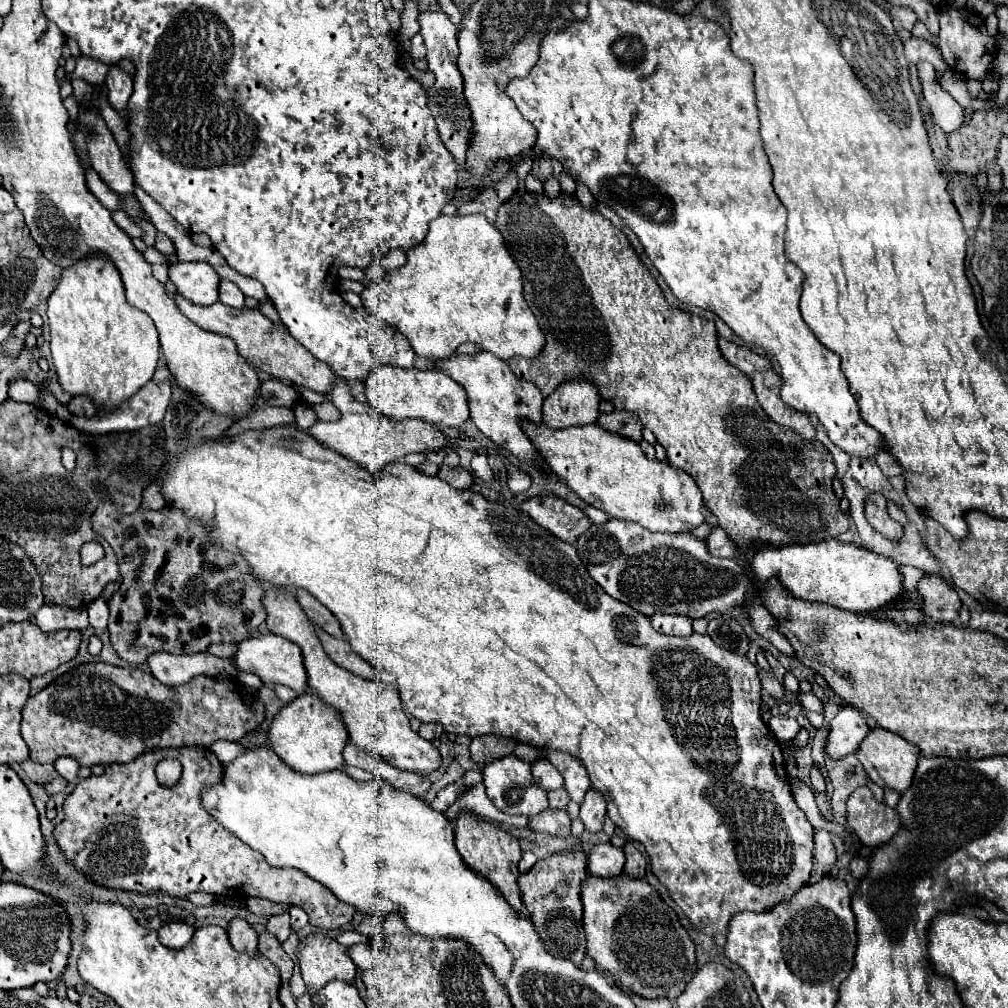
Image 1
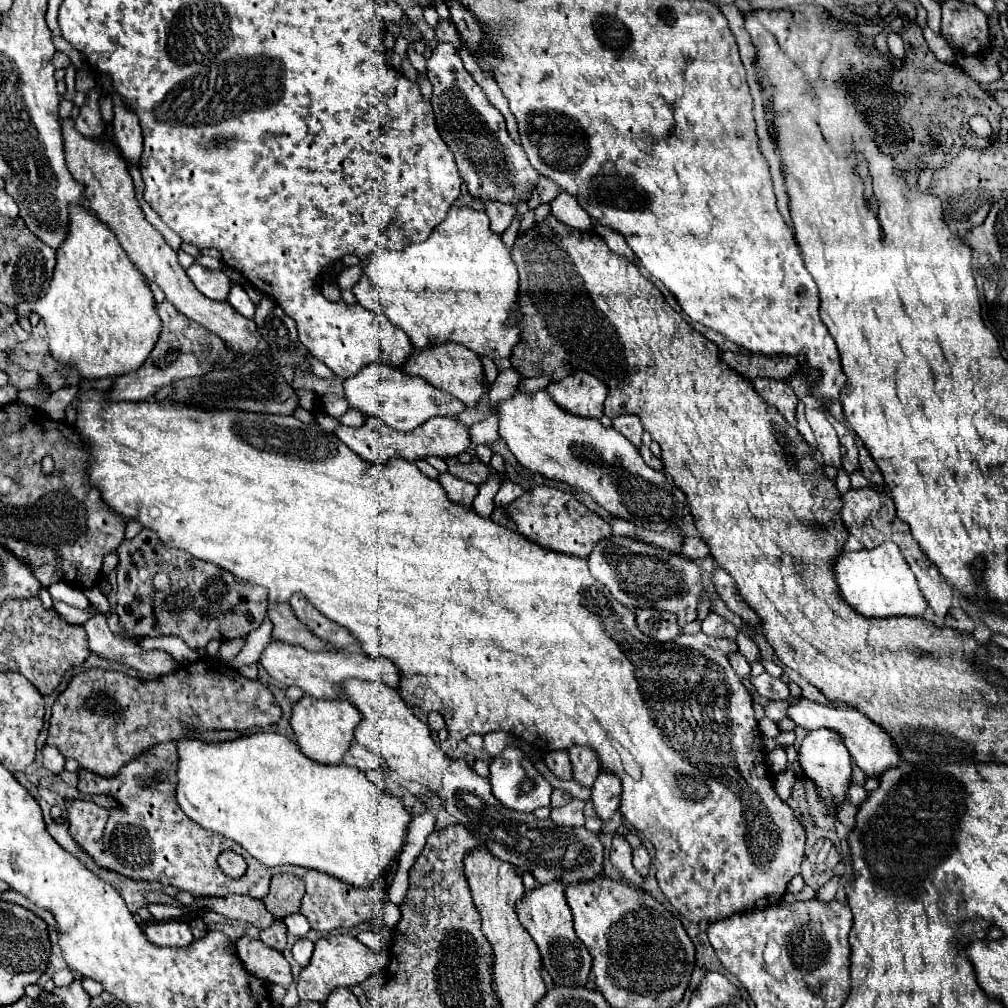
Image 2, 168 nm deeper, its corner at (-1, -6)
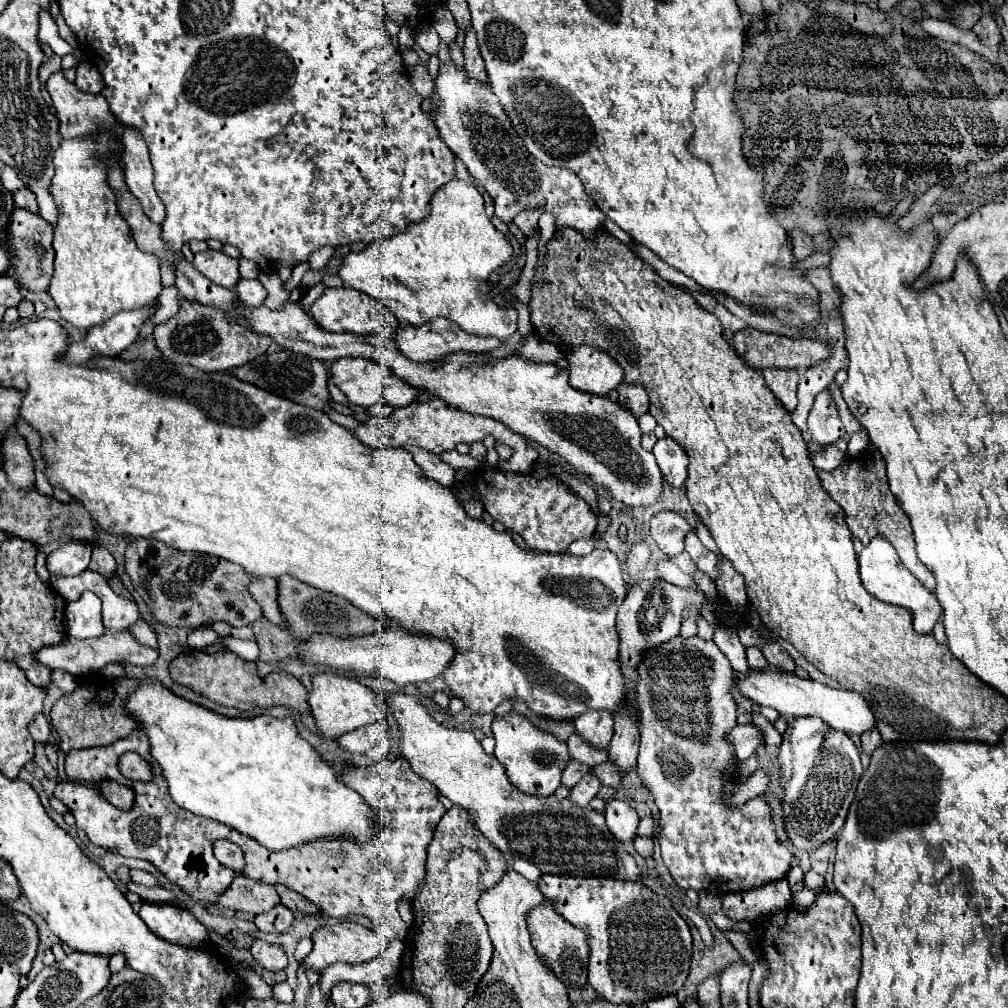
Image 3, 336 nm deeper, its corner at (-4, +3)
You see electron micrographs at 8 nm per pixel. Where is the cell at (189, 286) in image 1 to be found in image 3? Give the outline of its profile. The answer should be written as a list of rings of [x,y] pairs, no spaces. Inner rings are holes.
[[[207,249],[203,253],[197,253],[193,259],[193,265],[213,283],[233,289],[239,281],[239,271],[237,271],[237,279],[235,279],[235,265],[239,267],[239,263],[235,263],[237,259],[231,259],[219,251]]]

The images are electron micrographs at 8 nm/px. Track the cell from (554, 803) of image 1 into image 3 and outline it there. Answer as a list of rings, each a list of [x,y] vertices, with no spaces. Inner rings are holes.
[[[569,761],[569,765],[567,765],[565,771],[563,771],[561,785],[571,789],[573,785],[577,785],[577,783],[581,781],[581,777],[583,777],[587,771],[589,771],[589,765],[583,765],[583,763],[579,763],[579,761]]]

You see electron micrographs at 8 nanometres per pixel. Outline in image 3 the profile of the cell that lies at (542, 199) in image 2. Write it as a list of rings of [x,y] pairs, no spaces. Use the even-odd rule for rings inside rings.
[[[535,207],[535,209],[527,209],[527,211],[521,211],[517,217],[515,217],[515,225],[525,233],[525,235],[533,235],[535,229],[537,229],[537,219],[539,215],[543,213],[541,207]]]

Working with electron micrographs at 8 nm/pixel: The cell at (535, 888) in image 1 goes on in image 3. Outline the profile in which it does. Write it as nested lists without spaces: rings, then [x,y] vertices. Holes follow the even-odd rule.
[[[543,901],[531,913],[527,913],[527,929],[531,933],[531,941],[535,951],[547,961],[547,965],[555,971],[555,975],[567,985],[569,989],[569,999],[573,1005],[583,1001],[583,989],[587,985],[587,997],[593,997],[593,991],[589,993],[589,981],[587,981],[587,971],[589,971],[589,945],[587,937],[581,929],[571,925],[567,919],[559,917],[555,909],[551,909],[551,901]]]

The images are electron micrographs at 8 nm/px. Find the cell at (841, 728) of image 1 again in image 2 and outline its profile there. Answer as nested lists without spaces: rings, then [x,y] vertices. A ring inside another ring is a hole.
[[[828,728],[810,730],[800,744],[798,764],[802,768],[802,774],[816,784],[816,790],[818,790],[820,798],[824,800],[824,804],[836,808],[848,800],[848,788],[850,788],[850,776],[852,776],[852,758],[848,756],[848,750],[846,750],[840,734],[836,734],[834,730],[828,730]]]

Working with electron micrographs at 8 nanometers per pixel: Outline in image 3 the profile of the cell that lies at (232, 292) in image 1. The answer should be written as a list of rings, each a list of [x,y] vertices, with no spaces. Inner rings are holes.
[[[239,279],[239,283],[235,285],[235,293],[237,293],[239,301],[245,303],[245,305],[249,305],[249,307],[263,305],[263,301],[265,301],[265,297],[267,297],[265,287],[263,287],[257,279],[253,279],[253,281],[249,281],[249,279]]]

